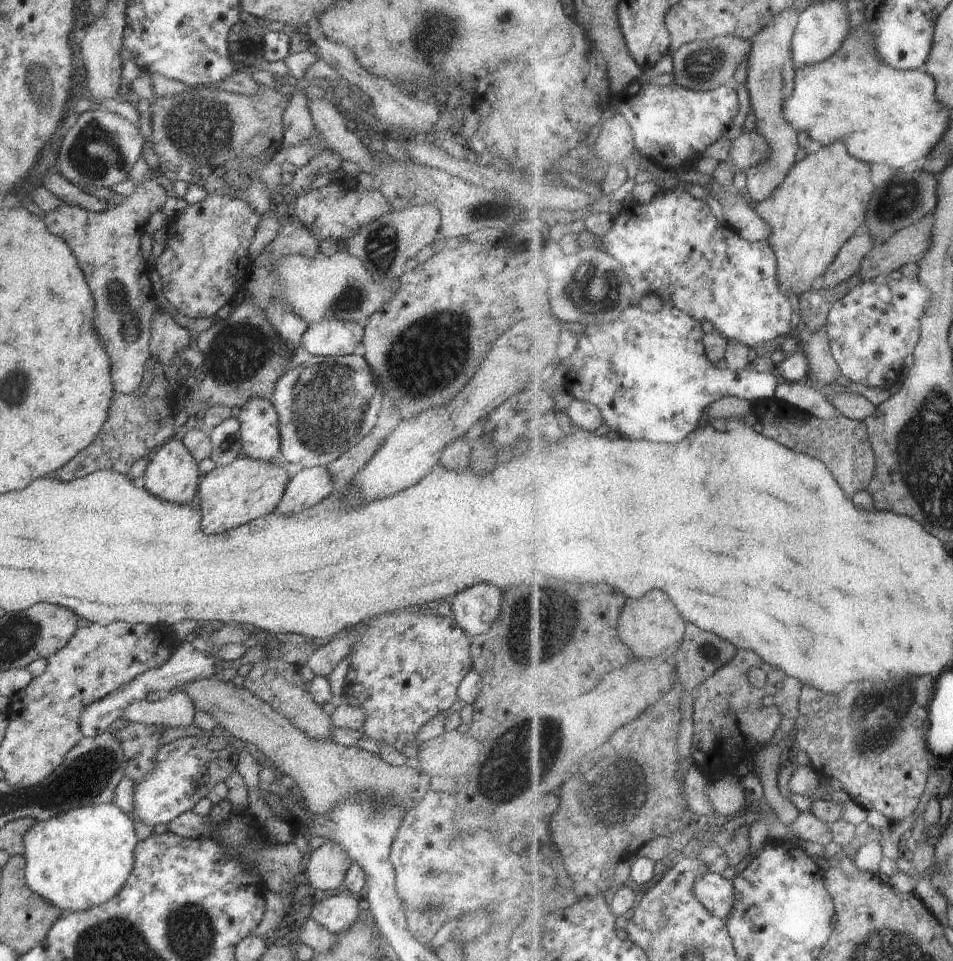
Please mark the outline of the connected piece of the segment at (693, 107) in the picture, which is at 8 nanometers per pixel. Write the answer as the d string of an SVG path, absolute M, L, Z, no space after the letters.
M635 80L622 98L615 99L618 112L624 113L633 126L638 152L671 169L696 162L700 155L726 135L732 120L740 112L737 89L720 87L713 91L693 91L678 83L661 87Z

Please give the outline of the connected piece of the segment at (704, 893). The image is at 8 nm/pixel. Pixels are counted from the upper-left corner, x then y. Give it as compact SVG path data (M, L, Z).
M706 873L696 883L696 896L720 918L728 920L735 909L735 883L718 873Z

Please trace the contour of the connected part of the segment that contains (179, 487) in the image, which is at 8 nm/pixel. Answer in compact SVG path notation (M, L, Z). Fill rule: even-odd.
M170 438L149 457L144 473L144 489L161 501L179 505L192 504L197 502L197 490L202 475L197 462L184 443Z

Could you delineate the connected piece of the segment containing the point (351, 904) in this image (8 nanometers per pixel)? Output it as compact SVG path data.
M344 894L332 895L314 903L309 918L328 932L339 933L349 929L359 914L358 897Z

